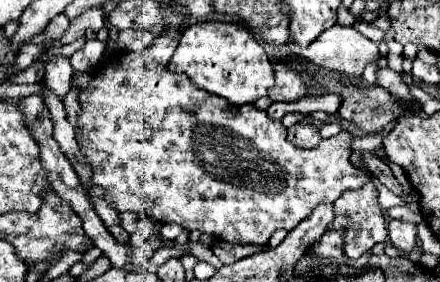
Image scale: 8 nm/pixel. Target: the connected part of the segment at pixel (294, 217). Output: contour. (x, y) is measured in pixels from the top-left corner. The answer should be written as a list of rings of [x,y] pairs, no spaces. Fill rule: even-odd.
[[[162,35],[158,39],[154,39],[152,47],[144,49],[144,51],[134,51],[134,53],[122,53],[120,57],[108,57],[102,65],[100,71],[92,75],[90,85],[80,91],[78,95],[78,103],[80,103],[80,111],[78,111],[78,127],[80,127],[80,151],[84,157],[84,163],[90,165],[92,169],[92,185],[98,185],[104,189],[104,199],[108,199],[112,203],[112,207],[118,213],[124,211],[134,211],[140,218],[150,217],[158,223],[178,223],[184,229],[198,229],[200,233],[210,233],[220,241],[228,241],[228,243],[254,243],[254,245],[266,245],[270,235],[276,229],[286,229],[292,231],[300,221],[304,221],[314,207],[318,207],[320,203],[334,203],[344,191],[348,189],[356,189],[362,187],[364,183],[368,183],[372,177],[366,171],[360,171],[356,167],[350,165],[349,157],[351,150],[348,148],[348,131],[340,131],[338,135],[330,137],[330,139],[322,139],[318,143],[318,147],[314,149],[300,149],[292,143],[288,143],[286,139],[286,129],[278,119],[270,119],[266,111],[256,109],[254,105],[232,105],[226,99],[220,99],[218,95],[208,95],[202,89],[192,87],[192,83],[184,77],[184,75],[176,75],[172,71],[168,71],[168,61],[170,55],[176,49],[176,41]]]

